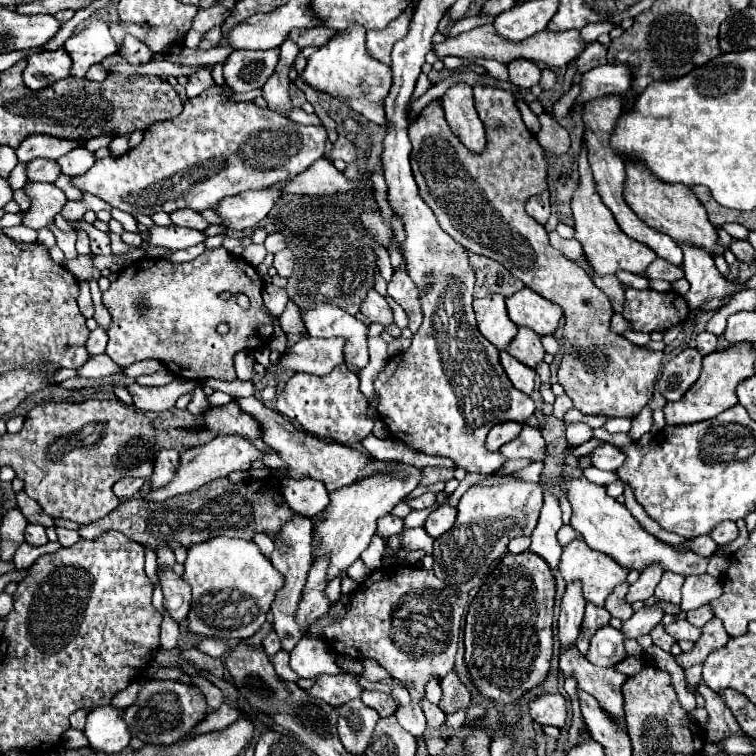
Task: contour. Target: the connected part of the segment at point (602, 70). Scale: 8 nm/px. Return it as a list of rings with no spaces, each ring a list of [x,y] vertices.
[[[601,65],[595,67],[581,77],[581,93],[575,99],[573,107],[583,105],[585,101],[597,99],[597,97],[607,97],[607,95],[623,95],[625,91],[631,89],[631,69],[629,65]]]

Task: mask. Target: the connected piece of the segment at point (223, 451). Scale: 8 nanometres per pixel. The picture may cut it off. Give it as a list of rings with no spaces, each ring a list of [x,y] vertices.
[[[215,437],[207,445],[193,447],[189,451],[181,453],[181,465],[179,465],[173,481],[167,487],[163,487],[163,489],[157,489],[153,493],[147,493],[145,499],[149,499],[149,501],[165,501],[165,499],[173,497],[173,495],[195,491],[201,485],[205,485],[209,481],[215,481],[219,477],[227,477],[233,471],[249,471],[255,461],[263,459],[263,455],[265,455],[265,451],[257,449],[253,443],[249,443],[243,437]]]

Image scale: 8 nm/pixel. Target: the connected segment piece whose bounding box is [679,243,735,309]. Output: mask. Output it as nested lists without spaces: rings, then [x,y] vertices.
[[[679,243],[683,249],[683,271],[685,279],[691,283],[691,289],[685,295],[685,301],[691,309],[697,309],[703,301],[717,297],[723,299],[735,287],[727,281],[715,267],[713,255],[701,247]]]

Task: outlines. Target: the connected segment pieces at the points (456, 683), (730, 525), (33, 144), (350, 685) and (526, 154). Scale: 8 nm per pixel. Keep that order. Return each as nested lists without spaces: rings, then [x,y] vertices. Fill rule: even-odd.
[[[451,671],[443,681],[441,681],[441,689],[443,689],[443,697],[439,701],[439,709],[443,713],[455,713],[459,709],[467,709],[471,695],[469,691],[461,685],[459,677],[455,675],[455,671]]]
[[[725,521],[725,523],[717,525],[717,529],[713,529],[711,539],[713,539],[717,545],[727,545],[727,543],[731,543],[733,539],[737,539],[737,535],[739,535],[737,525],[735,525],[733,521]]]
[[[33,135],[21,141],[17,153],[19,163],[29,163],[37,157],[57,161],[63,153],[69,153],[71,149],[85,145],[83,141],[69,141],[69,139],[57,139],[57,137],[47,137],[47,135]]]
[[[321,675],[319,681],[309,689],[311,697],[319,697],[323,699],[325,703],[337,707],[345,701],[351,701],[351,699],[359,699],[361,697],[361,687],[357,685],[355,681],[355,675]]]
[[[477,81],[475,83],[477,93],[477,113],[485,127],[485,149],[481,153],[473,153],[461,145],[459,137],[449,129],[441,105],[437,101],[431,101],[423,111],[421,117],[417,117],[409,125],[409,139],[413,143],[411,151],[411,167],[415,181],[419,185],[421,199],[431,207],[431,211],[437,217],[437,223],[445,233],[449,233],[459,245],[463,245],[467,251],[473,251],[477,255],[489,257],[493,261],[499,261],[509,273],[523,281],[529,289],[539,293],[541,297],[557,303],[565,313],[565,357],[559,365],[559,383],[565,387],[565,393],[571,397],[573,405],[583,415],[605,415],[605,417],[637,417],[641,409],[649,403],[653,395],[653,387],[659,375],[661,351],[647,351],[639,345],[629,343],[625,337],[609,331],[609,321],[613,315],[611,301],[607,295],[593,285],[587,271],[567,259],[561,251],[553,249],[549,245],[547,231],[533,221],[525,211],[525,201],[541,191],[547,189],[547,161],[543,157],[543,147],[535,139],[533,133],[527,131],[525,123],[521,121],[519,109],[515,105],[515,99],[509,91],[503,91],[499,87],[487,85]],[[573,349],[579,353],[579,357],[573,357]]]

